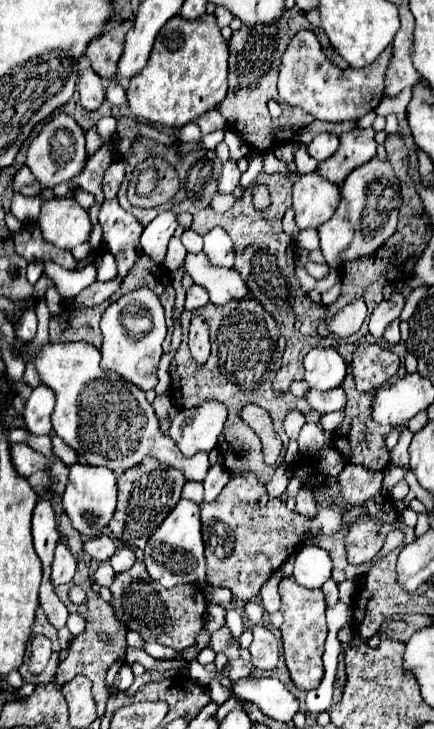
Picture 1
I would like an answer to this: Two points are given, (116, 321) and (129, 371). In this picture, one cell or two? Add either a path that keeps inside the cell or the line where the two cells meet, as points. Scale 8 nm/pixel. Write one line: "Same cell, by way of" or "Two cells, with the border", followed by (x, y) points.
Same cell, by way of (123, 345)

